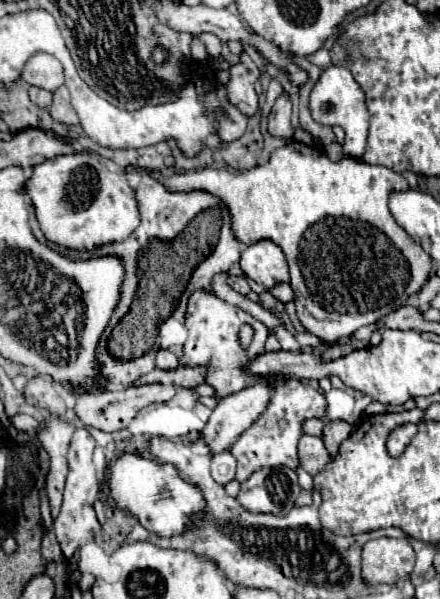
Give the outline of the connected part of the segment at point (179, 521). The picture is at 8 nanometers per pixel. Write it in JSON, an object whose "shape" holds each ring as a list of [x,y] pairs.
{"shape":[[[124,453],[112,467],[112,493],[114,503],[120,509],[128,509],[132,515],[138,517],[138,521],[162,535],[172,537],[178,533],[184,533],[188,527],[188,517],[200,519],[204,515],[204,497],[200,495],[200,489],[180,477],[180,473],[172,465],[162,465],[150,459],[144,459],[140,455]]]}

